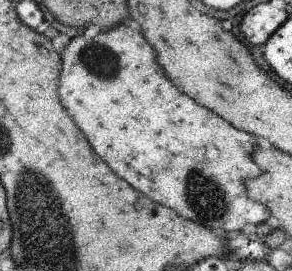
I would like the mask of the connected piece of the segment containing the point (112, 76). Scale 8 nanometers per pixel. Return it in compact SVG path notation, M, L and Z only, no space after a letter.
M115 27L115 31L97 31L93 30L93 35L87 31L83 35L75 35L69 45L63 49L63 87L59 89L59 95L63 95L63 103L67 103L67 111L71 111L71 115L75 115L75 123L79 123L79 127L83 127L83 133L87 135L87 139L91 139L91 145L95 147L95 153L117 173L123 175L123 179L127 179L127 183L131 183L133 187L139 187L139 191L143 191L143 195L147 195L149 199L155 199L157 203L167 203L167 207L179 211L183 217L189 217L191 221L198 224L204 224L212 229L224 229L229 236L242 231L245 225L259 225L269 219L270 211L266 205L259 203L258 200L251 199L247 184L251 177L257 178L261 171L259 167L251 161L251 151L255 147L255 137L235 129L231 123L227 125L225 119L221 119L219 115L215 115L213 111L197 105L191 97L187 97L185 93L179 93L173 83L163 75L163 69L157 65L155 61L155 51L151 49L151 45L147 45L147 41L143 39L143 35L137 29L131 27Z

